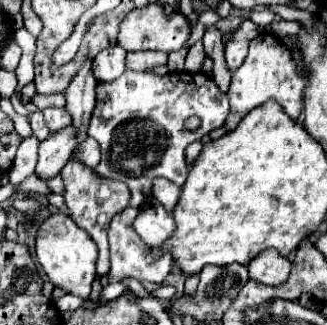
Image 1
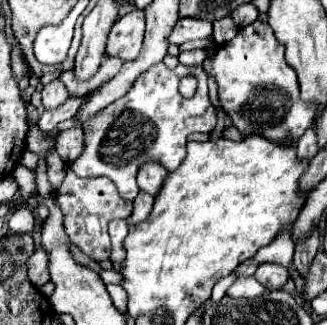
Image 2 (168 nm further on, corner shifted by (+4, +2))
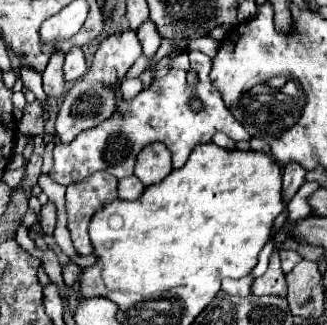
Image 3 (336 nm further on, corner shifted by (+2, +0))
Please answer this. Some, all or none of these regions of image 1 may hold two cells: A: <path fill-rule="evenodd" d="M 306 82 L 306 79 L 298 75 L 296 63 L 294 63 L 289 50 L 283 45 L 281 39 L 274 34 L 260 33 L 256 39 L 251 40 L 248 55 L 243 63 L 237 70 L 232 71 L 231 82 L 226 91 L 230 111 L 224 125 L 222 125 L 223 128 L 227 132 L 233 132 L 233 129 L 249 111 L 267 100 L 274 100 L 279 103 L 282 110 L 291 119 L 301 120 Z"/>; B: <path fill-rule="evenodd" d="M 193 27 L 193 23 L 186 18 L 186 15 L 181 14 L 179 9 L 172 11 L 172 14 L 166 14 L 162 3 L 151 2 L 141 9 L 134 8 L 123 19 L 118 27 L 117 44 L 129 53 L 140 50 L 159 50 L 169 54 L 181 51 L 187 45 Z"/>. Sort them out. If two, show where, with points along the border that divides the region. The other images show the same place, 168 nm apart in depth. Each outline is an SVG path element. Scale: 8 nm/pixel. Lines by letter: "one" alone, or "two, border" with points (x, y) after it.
A: one
B: one

